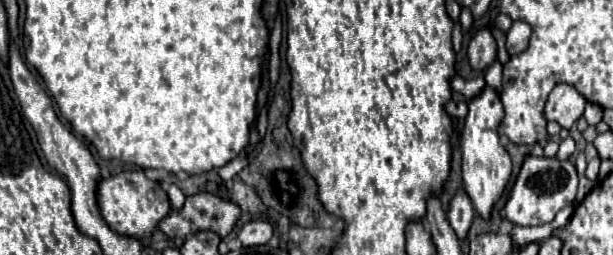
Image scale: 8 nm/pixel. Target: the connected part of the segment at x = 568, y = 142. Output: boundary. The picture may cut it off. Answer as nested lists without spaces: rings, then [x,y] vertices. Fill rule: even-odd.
[[[567,136],[565,140],[561,140],[561,144],[559,144],[559,152],[557,152],[557,160],[567,160],[571,154],[575,152],[575,142],[573,142],[573,138],[571,136]]]

